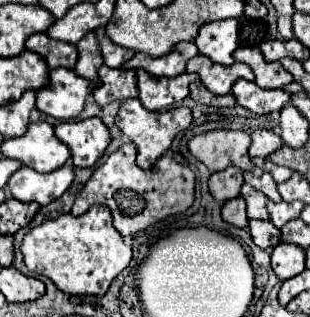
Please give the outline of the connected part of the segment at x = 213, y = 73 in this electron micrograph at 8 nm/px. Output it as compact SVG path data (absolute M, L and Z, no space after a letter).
M197 55L187 63L187 71L189 73L197 73L201 83L215 95L225 95L231 91L231 83L235 83L235 79L243 77L247 81L253 81L255 77L251 75L251 67L247 67L245 63L235 61L233 65L225 67L219 63L213 63L211 59L207 59L205 55Z

